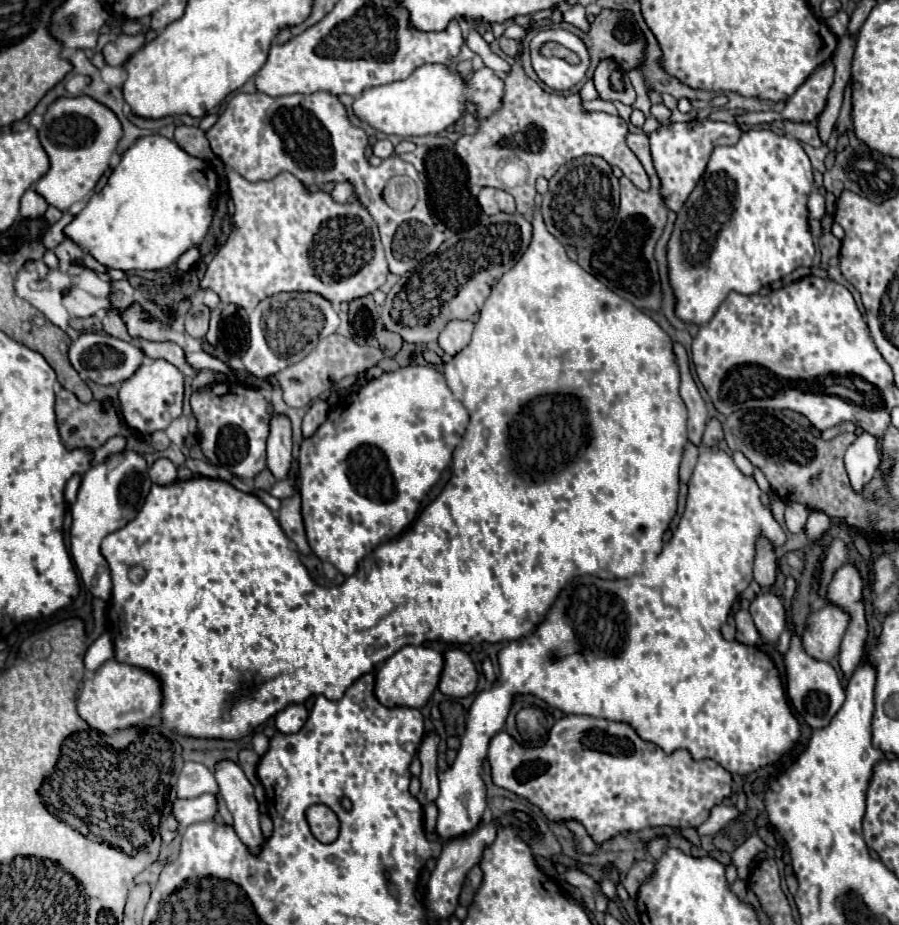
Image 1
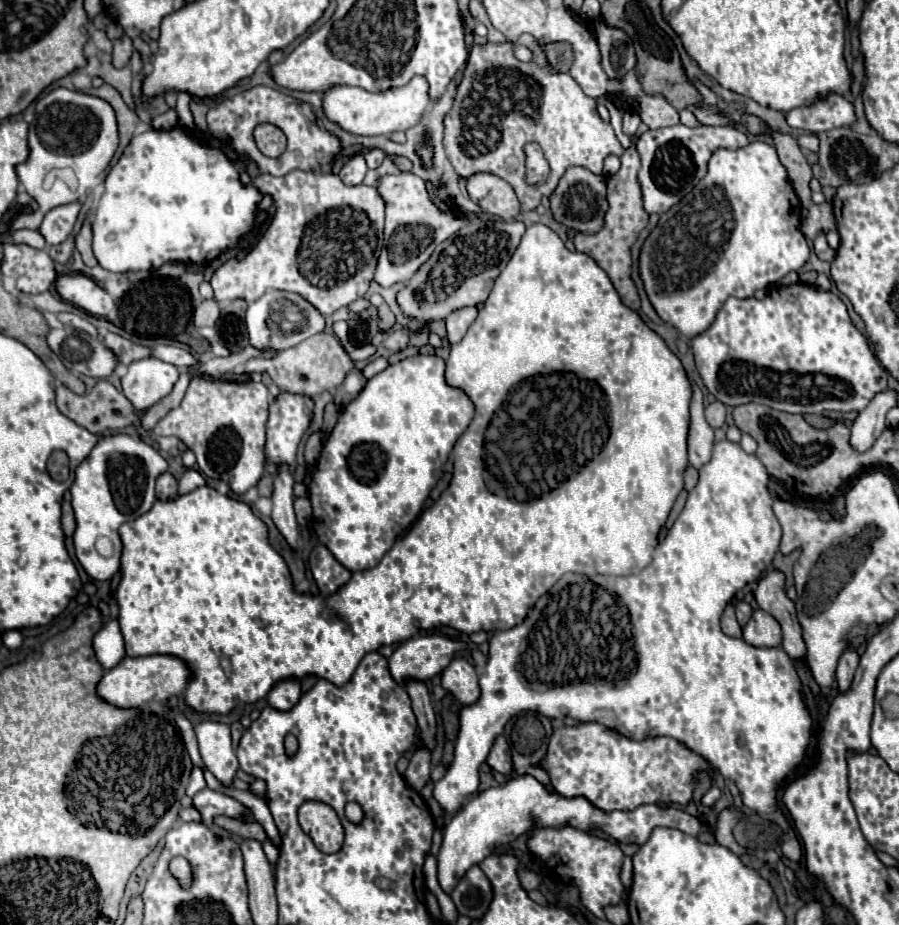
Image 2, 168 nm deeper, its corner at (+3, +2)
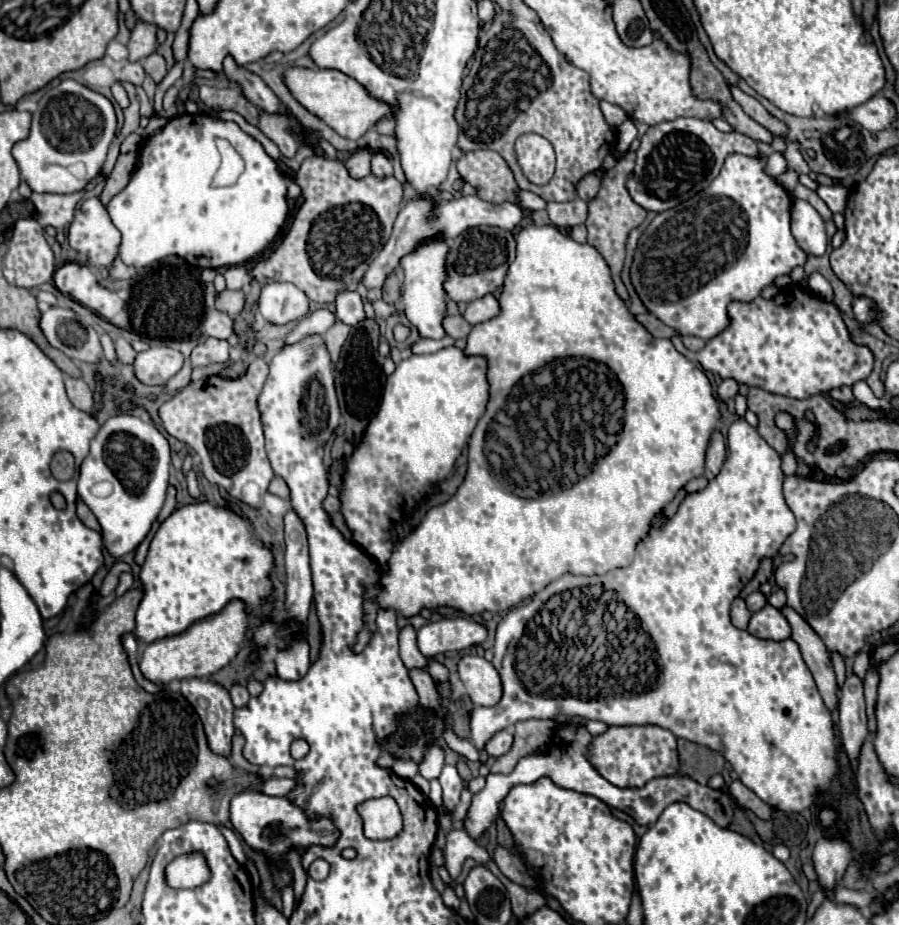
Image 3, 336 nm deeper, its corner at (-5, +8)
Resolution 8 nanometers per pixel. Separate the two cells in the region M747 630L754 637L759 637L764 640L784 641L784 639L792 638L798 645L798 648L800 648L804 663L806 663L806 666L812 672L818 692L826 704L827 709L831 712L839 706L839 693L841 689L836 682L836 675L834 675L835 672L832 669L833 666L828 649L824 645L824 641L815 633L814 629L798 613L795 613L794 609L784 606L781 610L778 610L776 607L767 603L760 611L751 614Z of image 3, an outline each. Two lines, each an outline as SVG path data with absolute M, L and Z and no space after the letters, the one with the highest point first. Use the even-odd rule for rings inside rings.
M766 604L757 613L751 614L748 633L764 640L784 641L791 638L791 627L781 610Z
M784 606L781 611L791 627L792 640L800 648L804 663L812 672L822 700L830 712L834 711L839 706L841 689L836 682L832 661L824 641L794 609Z

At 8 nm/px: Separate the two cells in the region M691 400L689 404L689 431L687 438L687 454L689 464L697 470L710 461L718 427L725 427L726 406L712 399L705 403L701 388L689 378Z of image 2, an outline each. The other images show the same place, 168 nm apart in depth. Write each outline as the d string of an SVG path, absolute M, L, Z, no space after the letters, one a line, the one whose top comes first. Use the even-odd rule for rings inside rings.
M689 378L691 400L689 404L689 431L687 438L687 454L689 464L697 470L710 461L717 431L712 430L705 419L705 406L701 388Z
M712 399L710 403L706 403L705 406L705 419L712 427L712 430L719 431L718 427L725 427L725 419L726 419L726 406L719 401Z

